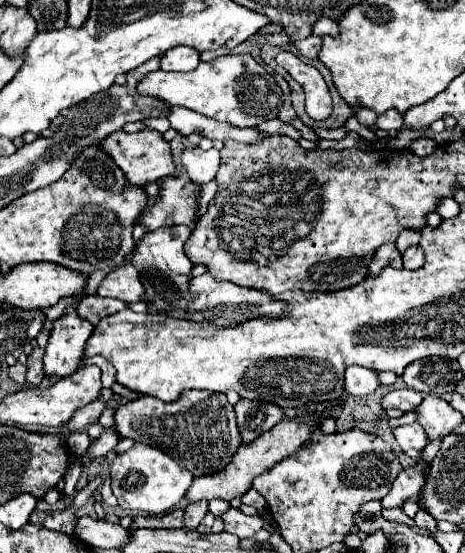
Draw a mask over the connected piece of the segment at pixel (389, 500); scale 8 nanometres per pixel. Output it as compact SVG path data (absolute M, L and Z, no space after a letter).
M434 441L432 445L428 445L422 453L422 461L418 459L414 467L408 467L408 469L402 469L400 475L396 477L392 489L388 495L382 497L382 507L402 507L402 503L406 499L414 499L418 497L420 489L424 487L424 467L430 465L430 459L434 457L436 449L440 447L440 441Z

